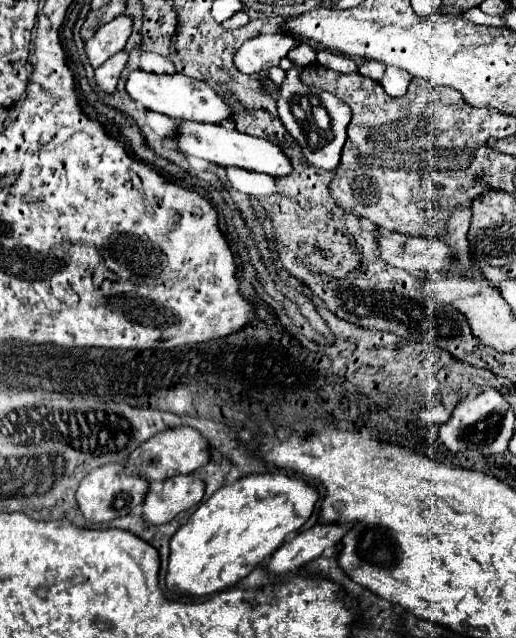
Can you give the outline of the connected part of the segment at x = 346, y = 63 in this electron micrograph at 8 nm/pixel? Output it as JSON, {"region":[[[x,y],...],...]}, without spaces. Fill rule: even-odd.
{"region":[[[319,50],[317,52],[317,62],[321,66],[327,66],[327,68],[337,70],[337,72],[359,72],[359,66],[357,66],[355,60],[339,56],[339,54],[329,52],[329,50]]]}

